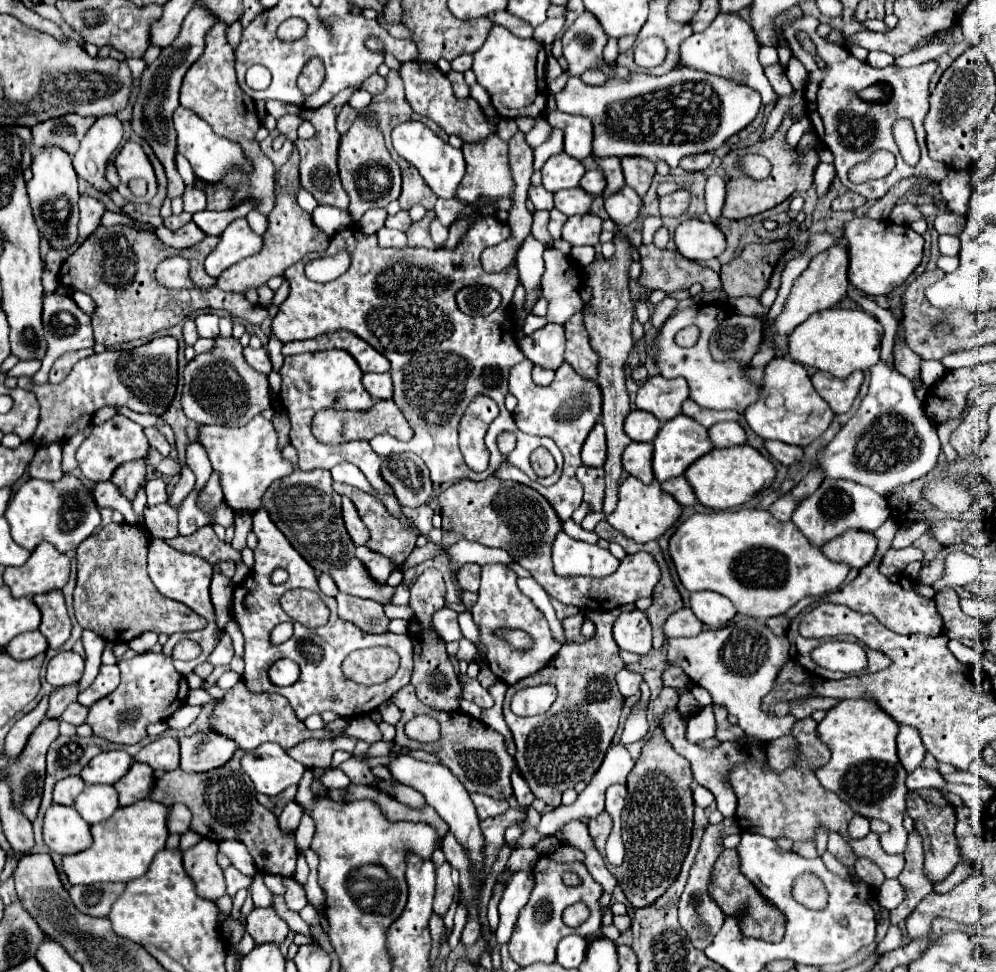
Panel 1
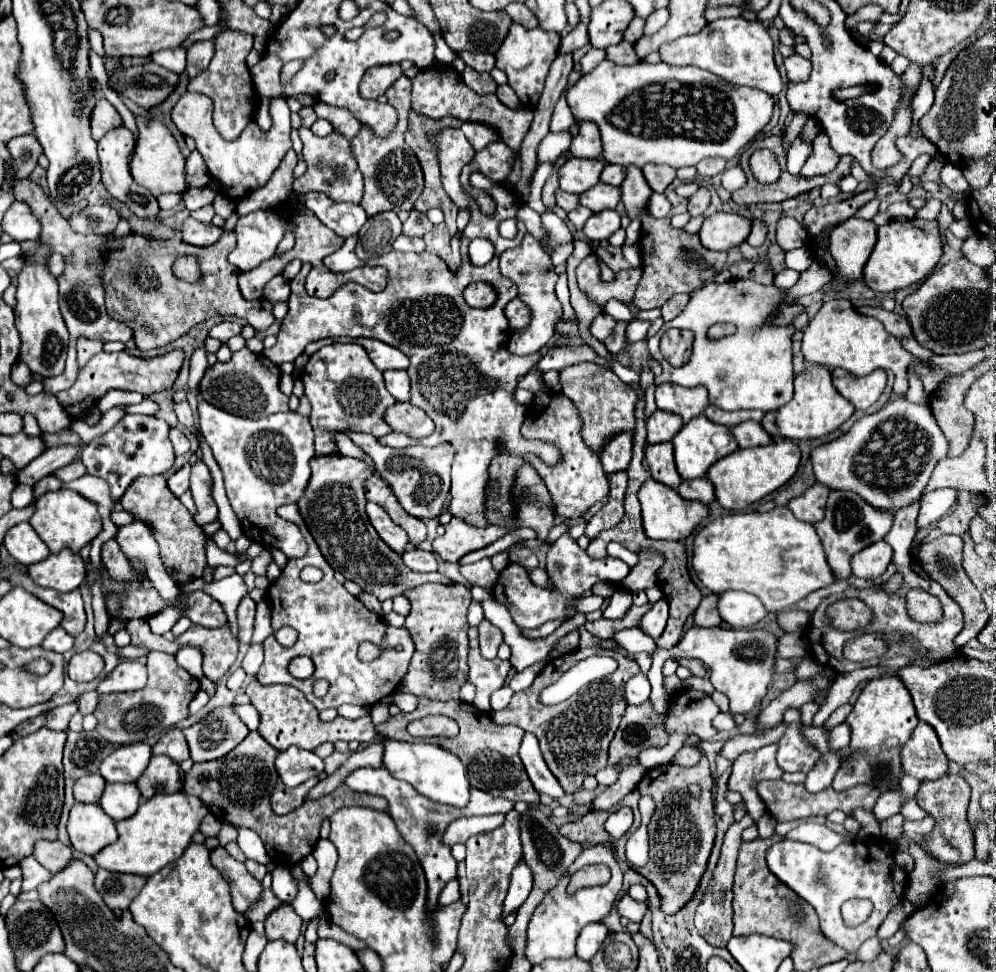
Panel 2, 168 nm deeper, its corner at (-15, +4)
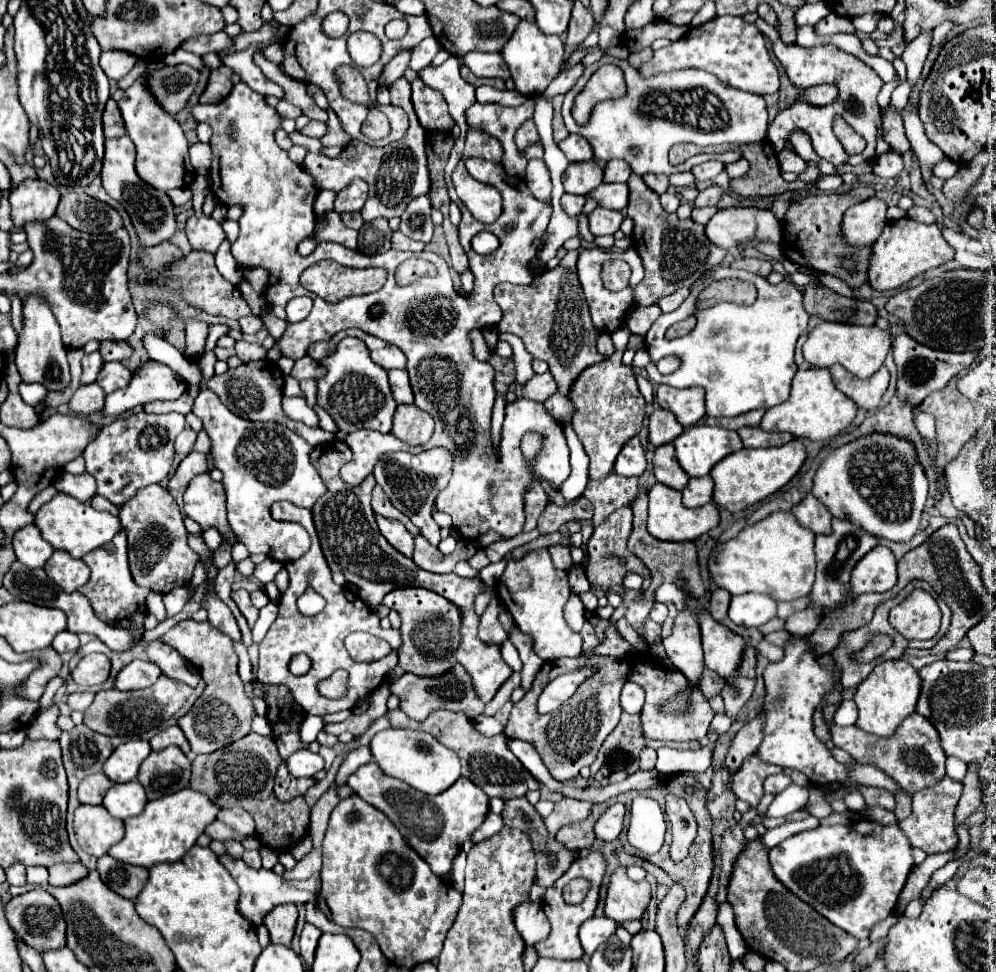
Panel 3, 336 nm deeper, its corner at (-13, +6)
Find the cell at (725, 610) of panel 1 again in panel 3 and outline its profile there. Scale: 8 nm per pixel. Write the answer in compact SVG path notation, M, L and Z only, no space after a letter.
M739 594L731 598L729 618L739 626L761 626L775 616L775 600L767 594Z

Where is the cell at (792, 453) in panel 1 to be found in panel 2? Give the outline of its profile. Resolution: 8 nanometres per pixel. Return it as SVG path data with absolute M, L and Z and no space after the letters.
M905 398L889 402L883 410L857 420L847 434L811 452L815 478L829 490L851 490L879 510L897 512L911 506L923 494L931 472L947 456L947 440L927 404L911 404Z

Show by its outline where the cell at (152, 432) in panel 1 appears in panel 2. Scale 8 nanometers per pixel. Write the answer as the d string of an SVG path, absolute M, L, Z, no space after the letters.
M171 428L171 442L173 442L173 448L175 448L175 454L177 456L183 456L183 454L187 454L189 452L189 438L181 432L181 430L177 430L177 428Z

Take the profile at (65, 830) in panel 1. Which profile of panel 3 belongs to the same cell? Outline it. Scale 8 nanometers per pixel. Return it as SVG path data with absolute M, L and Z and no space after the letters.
M81 804L75 810L73 828L79 846L91 856L103 856L123 838L123 822L113 818L103 806Z

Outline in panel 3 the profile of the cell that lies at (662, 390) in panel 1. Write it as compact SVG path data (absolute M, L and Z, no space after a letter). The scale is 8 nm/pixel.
M661 384L657 388L655 400L661 408L673 412L677 416L677 422L685 428L697 424L705 416L705 390L701 388L673 388Z

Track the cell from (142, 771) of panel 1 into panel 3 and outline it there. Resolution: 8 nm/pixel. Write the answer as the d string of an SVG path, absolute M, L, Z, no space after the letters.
M169 746L161 752L151 752L139 768L137 780L147 792L149 800L179 792L189 784L191 762L177 746Z

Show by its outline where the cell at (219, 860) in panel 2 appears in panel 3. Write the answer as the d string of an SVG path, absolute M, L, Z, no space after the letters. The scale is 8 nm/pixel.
M221 854L219 860L229 870L229 874L233 876L233 880L241 888L241 898L239 898L239 906L237 906L239 912L245 918L249 918L249 922L253 922L255 926L261 926L263 916L267 912L271 912L275 906L285 904L285 902L293 902L293 904L297 904L297 902L311 902L311 900L317 898L317 894L321 890L321 876L319 876L319 872L313 874L311 878L307 878L307 880L287 880L287 882L283 882L281 876L277 876L275 872L265 870L265 868L253 870L253 868L245 866L243 860L235 860L229 854Z

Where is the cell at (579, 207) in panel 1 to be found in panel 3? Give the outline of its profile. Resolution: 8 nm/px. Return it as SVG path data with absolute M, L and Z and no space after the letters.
M599 184L589 196L597 202L601 208L621 210L627 206L627 184Z

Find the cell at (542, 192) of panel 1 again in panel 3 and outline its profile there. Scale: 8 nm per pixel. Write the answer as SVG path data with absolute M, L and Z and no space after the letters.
M563 194L561 196L561 206L569 216L577 216L585 204L585 196L575 196L575 194Z

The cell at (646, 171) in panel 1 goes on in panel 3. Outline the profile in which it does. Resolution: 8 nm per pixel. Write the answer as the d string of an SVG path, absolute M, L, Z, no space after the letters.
M643 174L643 180L657 194L667 192L667 188L669 188L669 178L665 174Z

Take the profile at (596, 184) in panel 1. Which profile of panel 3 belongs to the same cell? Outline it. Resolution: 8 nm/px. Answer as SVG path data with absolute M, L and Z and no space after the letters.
M611 160L605 166L605 178L603 178L603 182L627 182L629 174L631 174L631 170L629 170L627 162Z

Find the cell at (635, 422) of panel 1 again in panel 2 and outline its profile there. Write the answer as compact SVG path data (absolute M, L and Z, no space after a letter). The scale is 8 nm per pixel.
M655 410L649 420L647 420L647 442L649 444L659 444L659 442L669 442L679 430L683 422L679 416L663 410Z

